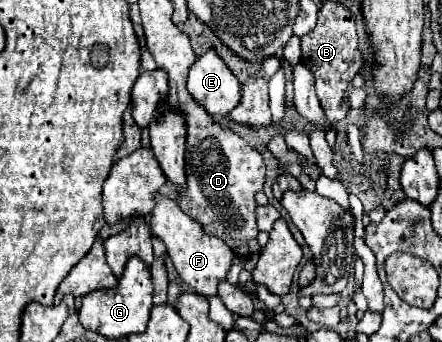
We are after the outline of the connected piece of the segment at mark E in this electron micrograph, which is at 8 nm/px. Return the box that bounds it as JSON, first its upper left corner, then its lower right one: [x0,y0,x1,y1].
[188,49,240,117]

